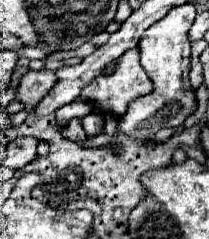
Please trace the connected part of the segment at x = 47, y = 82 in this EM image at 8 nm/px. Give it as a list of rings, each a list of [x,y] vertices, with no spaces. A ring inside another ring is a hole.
[[[28,70],[16,90],[16,100],[24,104],[24,108],[36,108],[36,104],[42,100],[42,96],[46,96],[46,92],[50,92],[50,88],[54,86],[56,76],[50,70]]]

